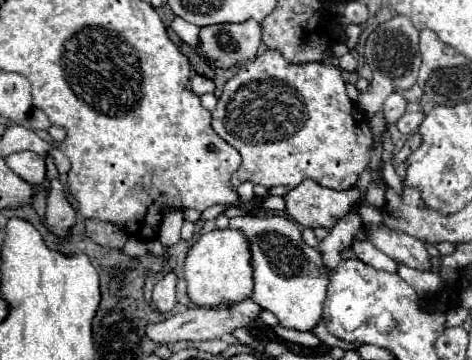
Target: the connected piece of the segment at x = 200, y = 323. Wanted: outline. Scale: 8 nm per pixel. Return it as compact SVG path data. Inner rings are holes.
M251 298L243 300L243 302L237 302L233 306L221 306L221 308L197 308L197 306L191 306L183 314L173 314L165 322L157 322L157 324L147 326L147 336L157 344L171 344L171 342L179 342L179 340L221 338L223 334L229 334L229 332L233 332L237 328L251 326L251 322L255 322L261 312L263 312L263 308L257 302L253 302Z

